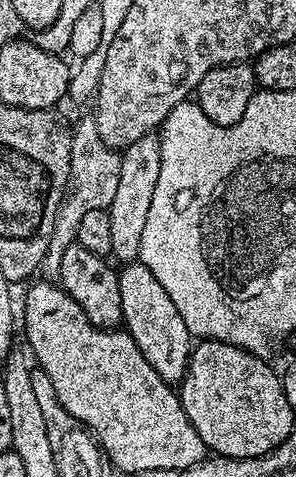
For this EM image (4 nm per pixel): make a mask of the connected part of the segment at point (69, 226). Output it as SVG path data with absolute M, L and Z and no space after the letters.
M87 114L87 117L79 125L74 125L71 133L71 178L63 202L59 205L53 234L49 238L49 250L45 250L41 269L44 277L58 277L61 254L65 254L65 250L70 244L76 243L75 235L77 226L81 226L81 217L89 210L107 209L113 202L120 179L120 153L114 148L105 146L105 142L101 142L101 134L97 134L97 122L94 115Z

